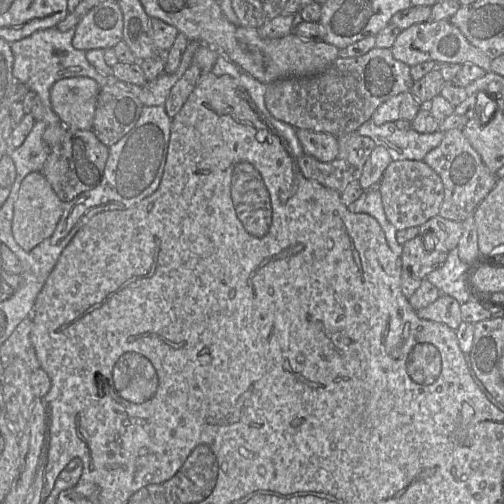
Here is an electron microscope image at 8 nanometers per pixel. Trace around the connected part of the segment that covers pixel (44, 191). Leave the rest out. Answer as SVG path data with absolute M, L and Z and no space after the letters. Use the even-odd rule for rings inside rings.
M32 172L28 174L21 182L14 204L12 234L16 243L24 251L32 250L53 234L62 214L63 202L42 173Z

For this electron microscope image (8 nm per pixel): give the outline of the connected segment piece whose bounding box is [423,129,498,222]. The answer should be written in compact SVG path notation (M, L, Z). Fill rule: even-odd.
M452 129L444 133L441 143L429 151L423 161L441 178L444 199L439 215L443 218L463 222L473 214L477 206L495 186L498 177L490 172L479 153L464 136L462 129Z

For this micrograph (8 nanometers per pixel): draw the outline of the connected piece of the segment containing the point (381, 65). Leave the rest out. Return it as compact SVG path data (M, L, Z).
M376 46L362 56L340 58L314 76L290 76L270 84L265 103L271 115L294 128L330 133L336 137L356 131L388 99L411 90L410 66L394 58L390 48Z

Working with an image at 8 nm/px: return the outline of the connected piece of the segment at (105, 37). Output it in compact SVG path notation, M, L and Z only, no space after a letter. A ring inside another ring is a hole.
M117 1L93 7L75 27L72 45L78 50L114 48L123 38L123 14Z

